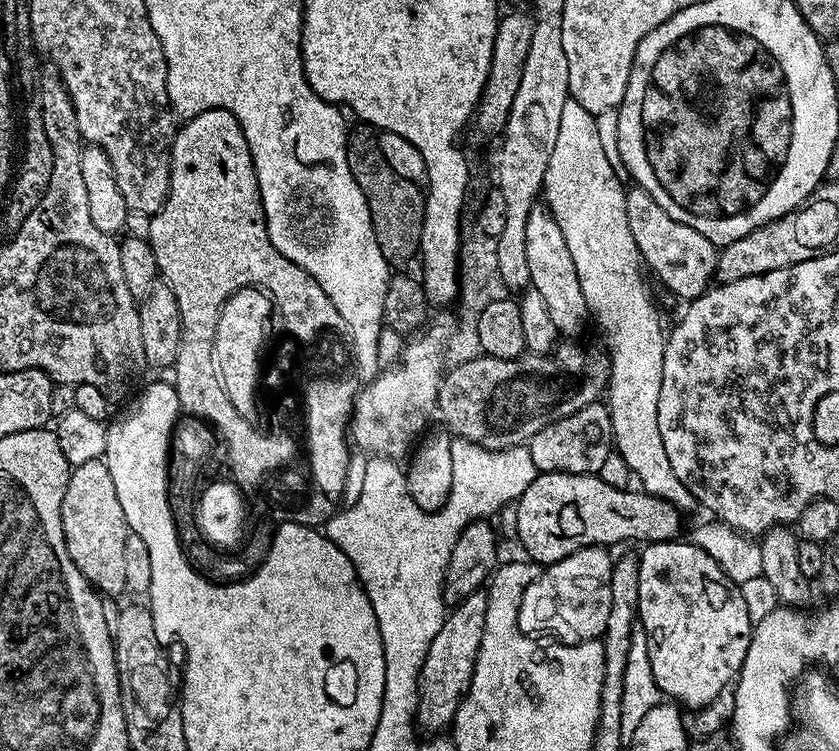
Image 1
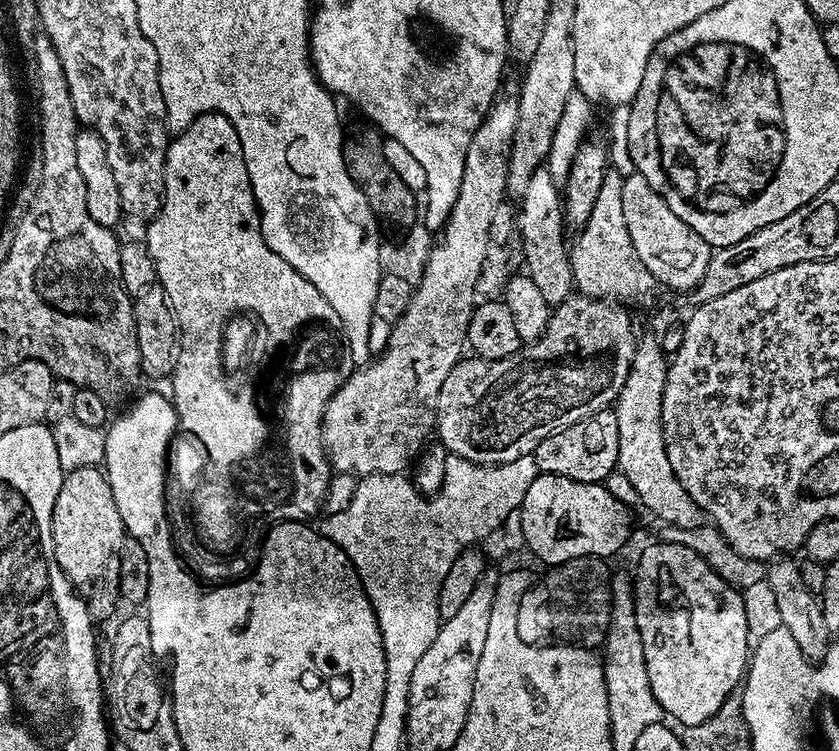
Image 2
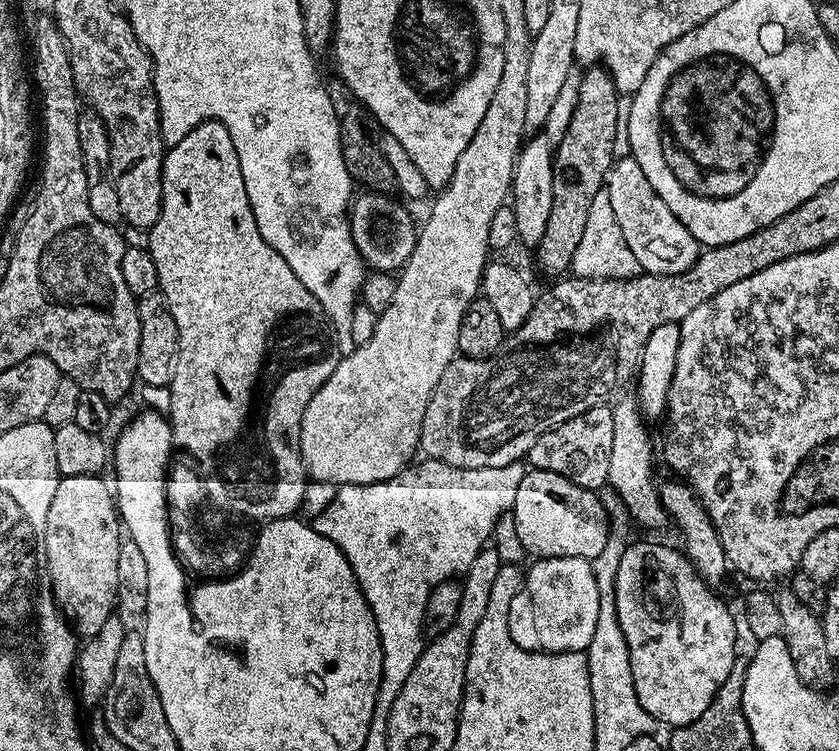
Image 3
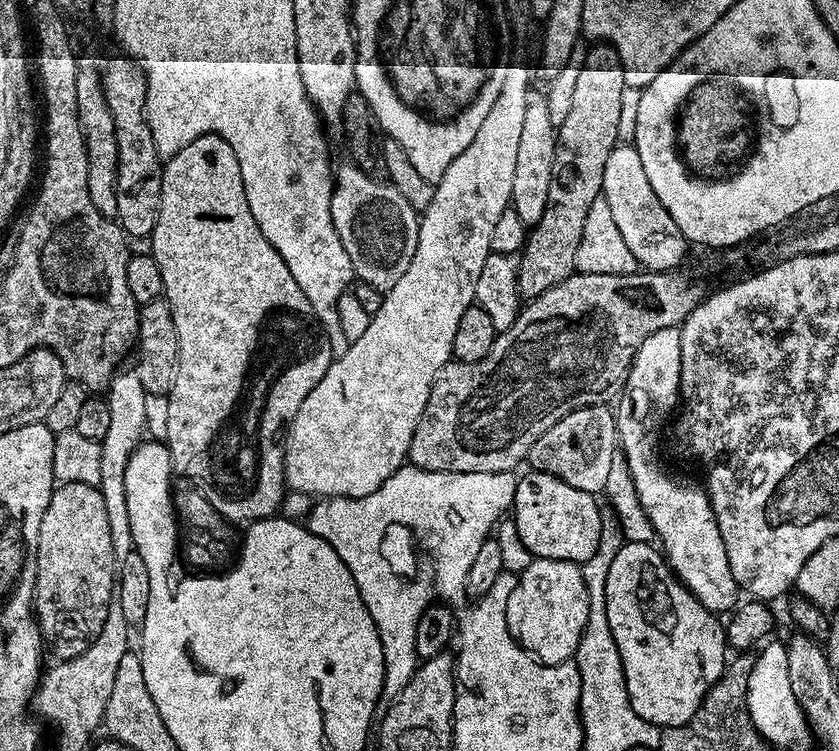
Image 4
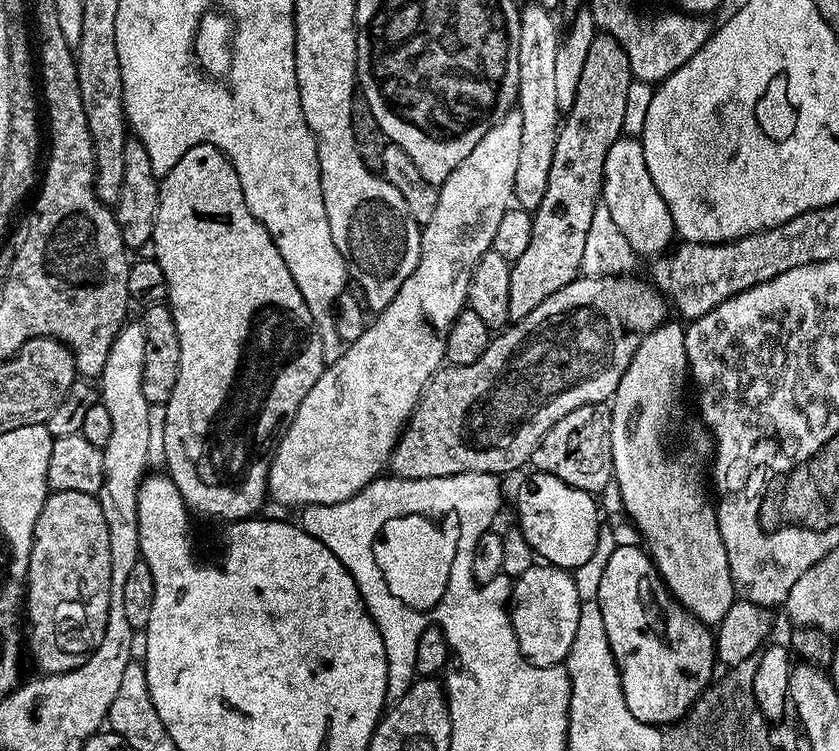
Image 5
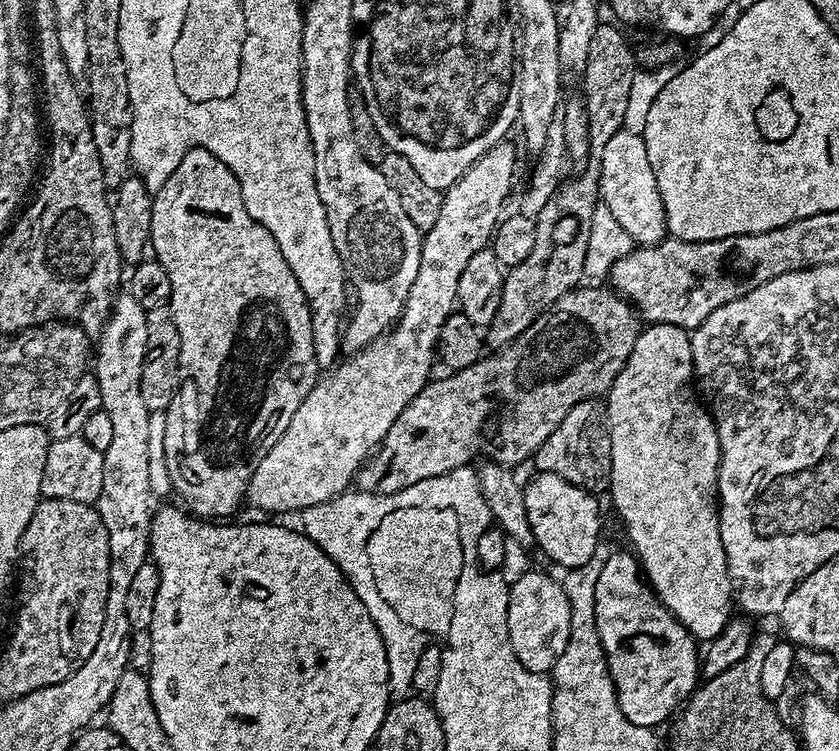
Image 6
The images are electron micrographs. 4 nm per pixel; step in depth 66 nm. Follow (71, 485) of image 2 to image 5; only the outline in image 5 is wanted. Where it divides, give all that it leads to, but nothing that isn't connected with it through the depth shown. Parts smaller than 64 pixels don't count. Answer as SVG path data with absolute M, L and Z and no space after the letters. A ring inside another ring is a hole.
M62 490L61 492L49 491L44 500L42 510L38 514L38 522L34 522L34 534L32 535L32 549L30 550L30 562L28 563L28 578L26 581L26 612L28 608L28 620L32 623L32 629L27 629L26 640L32 643L32 656L41 673L69 672L84 664L84 657L93 652L102 642L102 634L106 634L106 618L110 610L110 534L106 530L106 517L102 515L102 506L99 499L91 492L79 492L78 490Z

